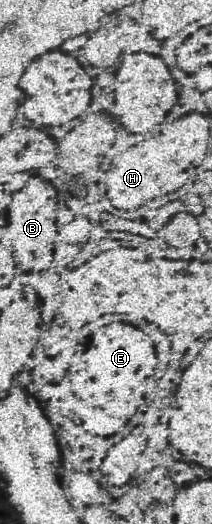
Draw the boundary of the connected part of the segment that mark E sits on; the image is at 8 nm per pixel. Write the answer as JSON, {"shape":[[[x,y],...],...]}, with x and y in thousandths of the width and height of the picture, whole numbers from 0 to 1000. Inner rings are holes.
{"shape":[[[509,618],[472,630],[453,630],[434,641],[415,641],[396,649],[396,656],[368,660],[368,683],[340,691],[340,698],[302,714],[292,733],[217,752],[217,771],[245,775],[255,782],[330,786],[349,805],[368,813],[387,813],[387,821],[406,821],[415,828],[528,832],[528,828],[557,828],[585,817],[585,809],[604,805],[604,798],[642,786],[642,779],[670,767],[679,748],[689,748],[679,718],[717,718],[726,702],[736,702],[726,660],[670,630],[651,630],[642,622],[613,622],[613,618]]]}

